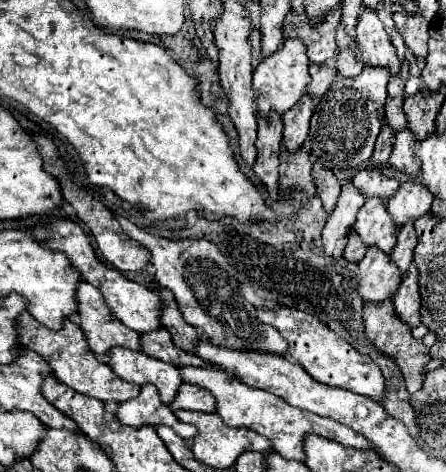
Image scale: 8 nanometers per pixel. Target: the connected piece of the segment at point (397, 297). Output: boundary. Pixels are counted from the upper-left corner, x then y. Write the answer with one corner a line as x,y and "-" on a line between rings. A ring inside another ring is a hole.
410,266
408,276
402,280
398,292
392,298
394,312
404,320
410,328
416,328
420,324
420,292
418,292
418,270
416,266

